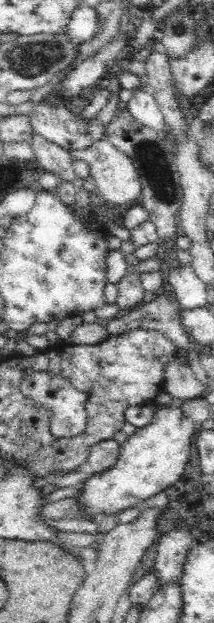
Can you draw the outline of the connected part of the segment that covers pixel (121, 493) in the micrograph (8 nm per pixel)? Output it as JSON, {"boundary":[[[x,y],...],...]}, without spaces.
{"boundary":[[[179,408],[156,410],[150,425],[138,428],[121,444],[118,459],[110,469],[101,474],[88,470],[89,478],[78,485],[78,495],[67,498],[76,501],[76,509],[80,509],[78,519],[93,522],[97,516],[116,516],[125,509],[141,507],[143,502],[180,481],[190,458],[191,436],[195,433],[195,422],[183,416]]]}

